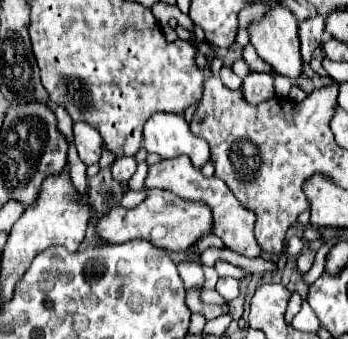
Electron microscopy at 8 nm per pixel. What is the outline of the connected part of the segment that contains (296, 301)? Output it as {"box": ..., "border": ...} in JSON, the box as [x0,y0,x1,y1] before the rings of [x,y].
{"box":[286,293,302,323],"border":[[[298,293],[290,295],[290,303],[288,303],[288,311],[286,311],[286,323],[290,323],[294,319],[294,315],[300,311],[302,305],[302,297]]]}

